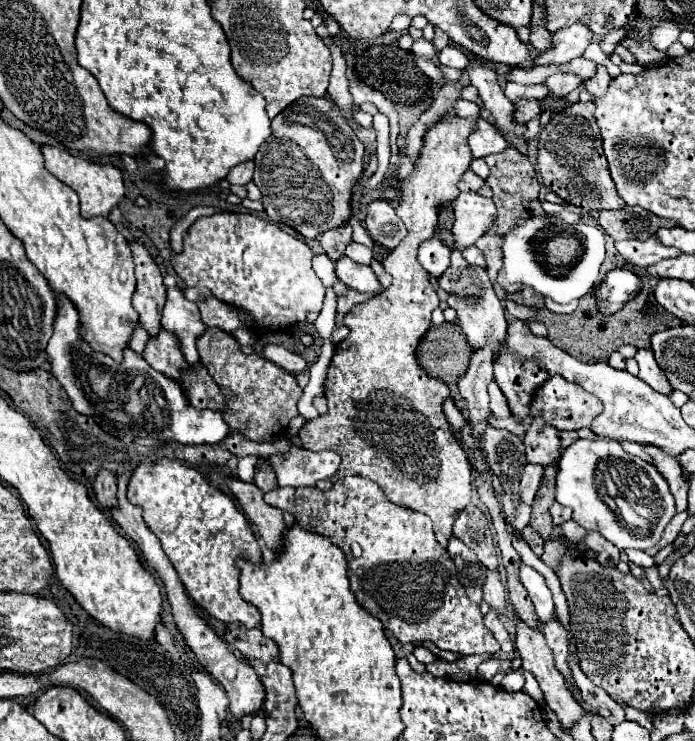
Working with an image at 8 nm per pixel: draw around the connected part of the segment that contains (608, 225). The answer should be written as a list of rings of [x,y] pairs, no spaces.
[[[624,207],[618,211],[600,211],[598,213],[598,225],[614,239],[648,239],[652,237],[660,227],[672,227],[676,225],[670,219],[662,219],[652,215],[650,211],[644,211],[642,207]]]

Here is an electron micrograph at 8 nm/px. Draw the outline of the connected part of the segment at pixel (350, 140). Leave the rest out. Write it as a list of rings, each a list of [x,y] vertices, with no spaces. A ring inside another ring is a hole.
[[[300,97],[276,115],[270,139],[254,157],[254,183],[262,191],[264,211],[272,221],[280,221],[308,239],[344,225],[352,215],[352,183],[364,169],[362,157],[362,141],[330,99]]]

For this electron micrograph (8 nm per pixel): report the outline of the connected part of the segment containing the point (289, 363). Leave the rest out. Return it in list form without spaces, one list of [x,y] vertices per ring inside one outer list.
[[[266,345],[264,357],[266,357],[268,361],[276,363],[278,367],[294,373],[294,375],[302,373],[302,371],[308,367],[308,363],[306,363],[306,359],[304,359],[302,355],[296,355],[296,353],[292,353],[292,351],[284,349],[282,345]]]

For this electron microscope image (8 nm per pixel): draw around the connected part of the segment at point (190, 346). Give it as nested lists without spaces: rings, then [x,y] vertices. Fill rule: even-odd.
[[[180,287],[168,289],[168,299],[162,311],[162,327],[176,333],[182,343],[182,353],[190,365],[198,363],[196,339],[204,331],[204,323],[200,323],[200,309],[196,303],[184,299]]]

